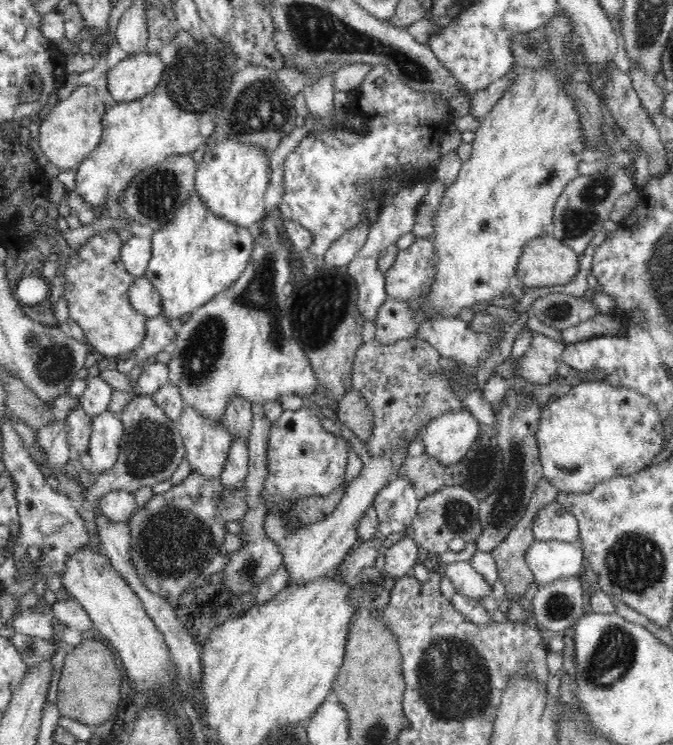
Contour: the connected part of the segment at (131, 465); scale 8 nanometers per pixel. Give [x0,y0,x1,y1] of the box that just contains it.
[78,395,186,546]

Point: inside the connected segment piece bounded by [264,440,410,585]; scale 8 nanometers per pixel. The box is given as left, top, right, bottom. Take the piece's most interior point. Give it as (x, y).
(316, 549)

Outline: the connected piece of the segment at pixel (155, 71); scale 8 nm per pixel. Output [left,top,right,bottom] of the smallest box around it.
[107,51,164,103]

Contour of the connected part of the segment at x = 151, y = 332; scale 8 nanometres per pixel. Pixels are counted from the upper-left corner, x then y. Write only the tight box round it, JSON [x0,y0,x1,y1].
[117,315,177,376]

